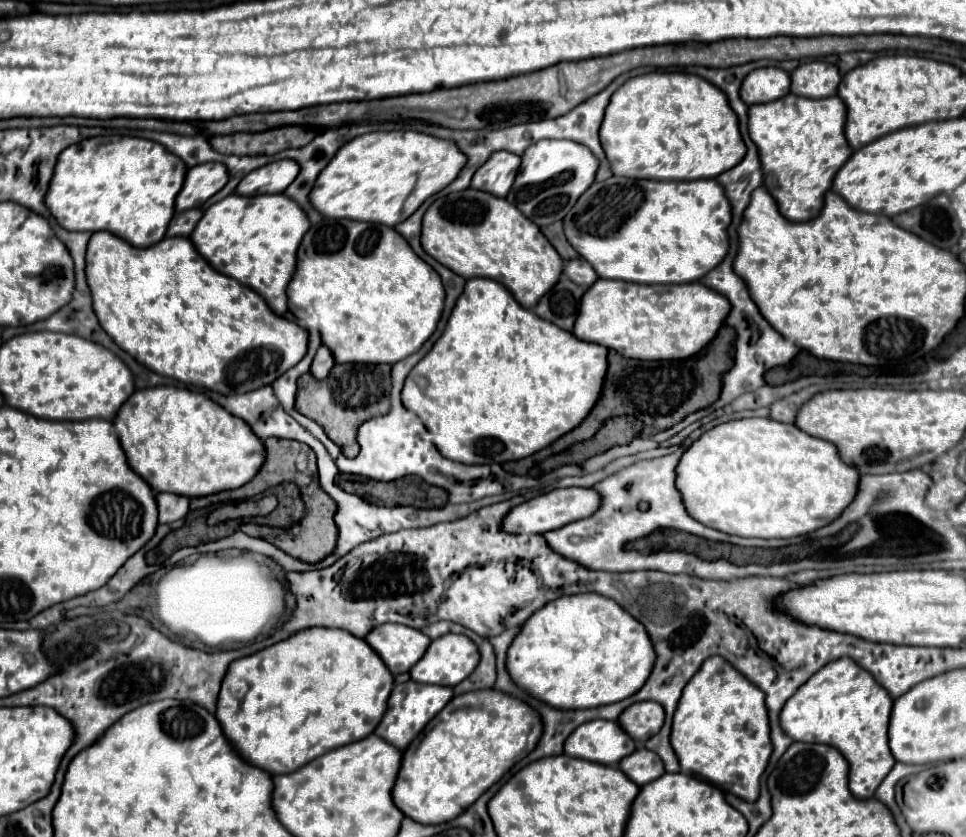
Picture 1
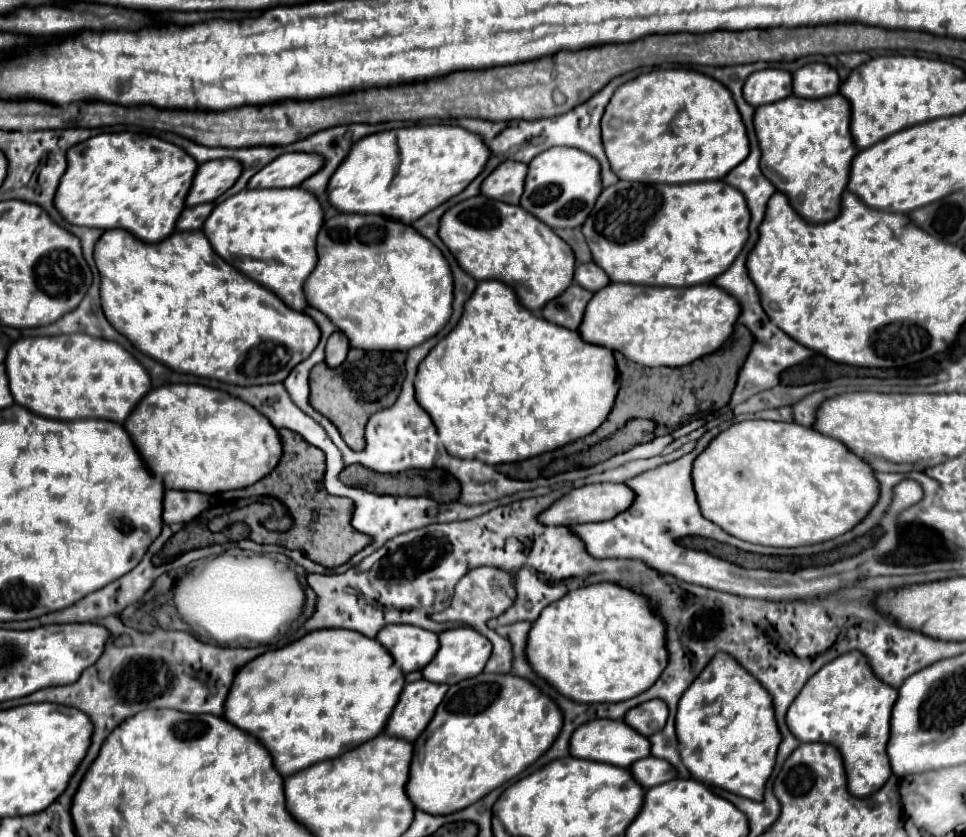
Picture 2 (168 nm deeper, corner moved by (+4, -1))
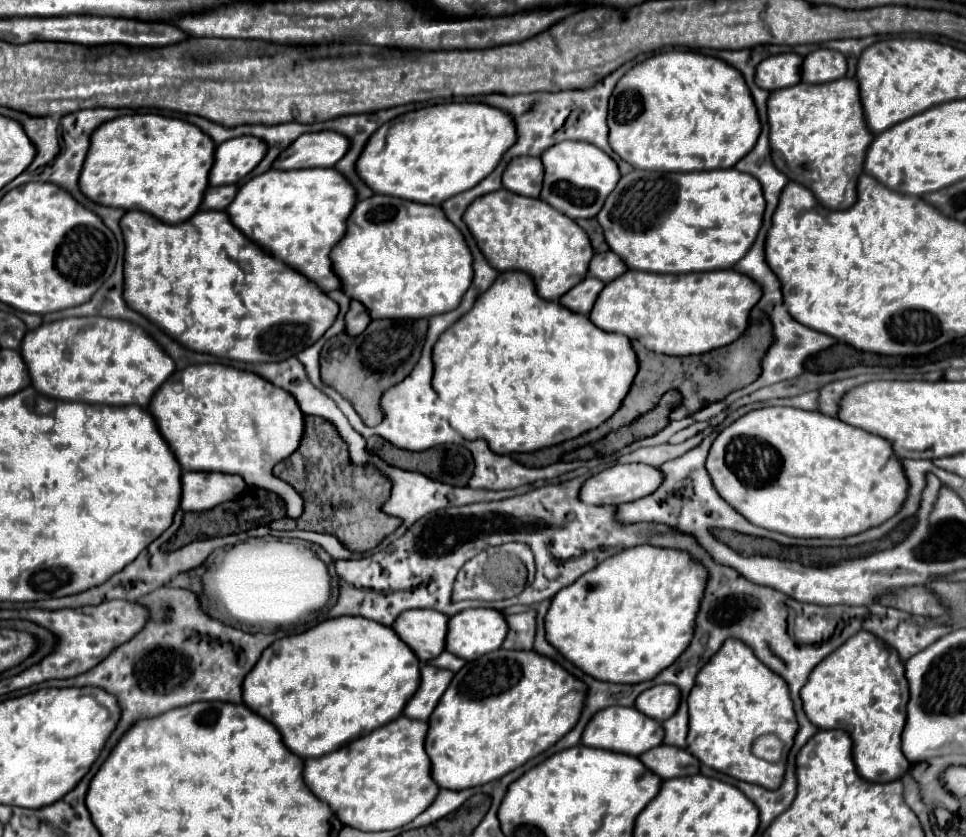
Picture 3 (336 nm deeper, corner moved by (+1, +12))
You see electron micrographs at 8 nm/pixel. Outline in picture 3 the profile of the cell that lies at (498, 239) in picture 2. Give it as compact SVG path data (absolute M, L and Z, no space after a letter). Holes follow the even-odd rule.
M507 189L491 191L467 207L463 221L485 259L497 271L523 271L531 275L537 295L543 299L557 301L557 297L587 275L587 265L593 257L587 233L573 219L557 213L557 209L541 199L523 197Z

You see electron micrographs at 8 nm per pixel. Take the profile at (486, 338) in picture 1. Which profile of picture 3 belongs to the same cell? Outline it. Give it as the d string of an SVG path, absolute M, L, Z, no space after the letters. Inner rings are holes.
M505 271L473 309L437 339L431 383L439 399L453 403L451 427L461 437L485 439L493 453L507 455L551 447L595 429L619 409L635 373L637 357L625 335L601 331L587 315L569 313L559 303L541 299L527 273Z

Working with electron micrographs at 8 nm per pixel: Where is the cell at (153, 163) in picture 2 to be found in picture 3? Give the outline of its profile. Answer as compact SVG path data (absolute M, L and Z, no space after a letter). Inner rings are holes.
M135 113L111 119L91 135L79 189L97 205L143 211L163 223L183 223L197 213L215 145L193 125L157 113Z

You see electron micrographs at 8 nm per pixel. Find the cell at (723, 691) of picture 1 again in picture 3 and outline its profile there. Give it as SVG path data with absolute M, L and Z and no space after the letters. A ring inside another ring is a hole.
M727 639L723 647L699 671L695 685L687 697L689 733L687 749L701 763L731 775L739 781L755 783L765 789L777 789L785 773L785 757L769 763L753 753L753 743L761 735L777 735L785 749L791 749L797 733L793 703L787 683L771 673L753 651L739 639Z

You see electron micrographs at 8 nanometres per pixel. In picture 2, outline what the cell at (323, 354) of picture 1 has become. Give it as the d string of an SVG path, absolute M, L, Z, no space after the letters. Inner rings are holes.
M336 330L328 338L328 344L326 344L326 364L328 366L340 366L344 362L344 358L346 358L348 350L350 350L348 338L340 330Z

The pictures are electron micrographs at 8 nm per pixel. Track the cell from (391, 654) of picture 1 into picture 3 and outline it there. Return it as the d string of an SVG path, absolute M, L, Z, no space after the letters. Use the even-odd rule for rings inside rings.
M409 609L393 621L391 629L409 645L421 663L437 657L445 649L447 617L433 609Z

